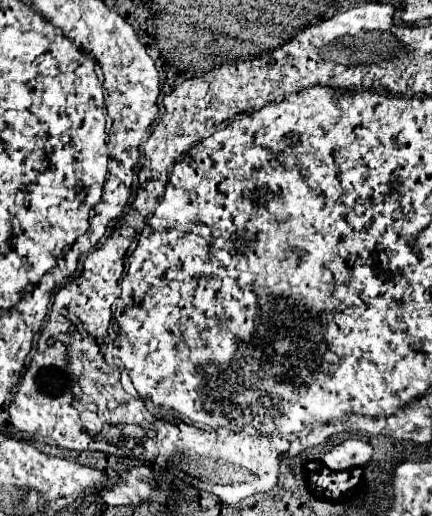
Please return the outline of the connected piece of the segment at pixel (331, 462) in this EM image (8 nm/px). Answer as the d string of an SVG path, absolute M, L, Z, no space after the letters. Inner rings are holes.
M347 439L335 447L331 447L327 453L321 455L321 461L333 469L333 471L343 471L343 469L353 469L365 465L373 455L373 447L361 439Z

